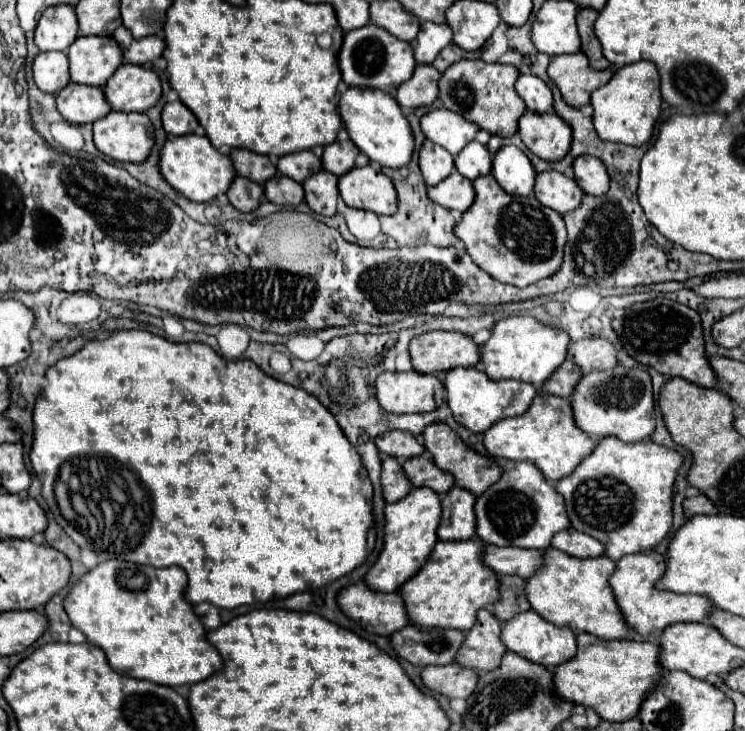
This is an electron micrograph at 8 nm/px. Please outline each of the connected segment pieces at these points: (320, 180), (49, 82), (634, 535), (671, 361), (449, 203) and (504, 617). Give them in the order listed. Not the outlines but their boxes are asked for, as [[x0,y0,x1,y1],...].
[[302,172,338,216],[32,52,68,92],[556,438,684,560],[612,298,716,388],[428,172,474,212],[494,576,530,622]]

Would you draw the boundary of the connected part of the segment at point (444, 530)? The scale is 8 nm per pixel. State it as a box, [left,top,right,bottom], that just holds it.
[438,486,476,540]

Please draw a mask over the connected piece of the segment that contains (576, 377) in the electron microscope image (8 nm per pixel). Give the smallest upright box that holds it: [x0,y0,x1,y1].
[544,358,582,398]

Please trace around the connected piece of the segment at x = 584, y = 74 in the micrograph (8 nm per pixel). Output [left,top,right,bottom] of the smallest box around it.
[548,52,612,108]

